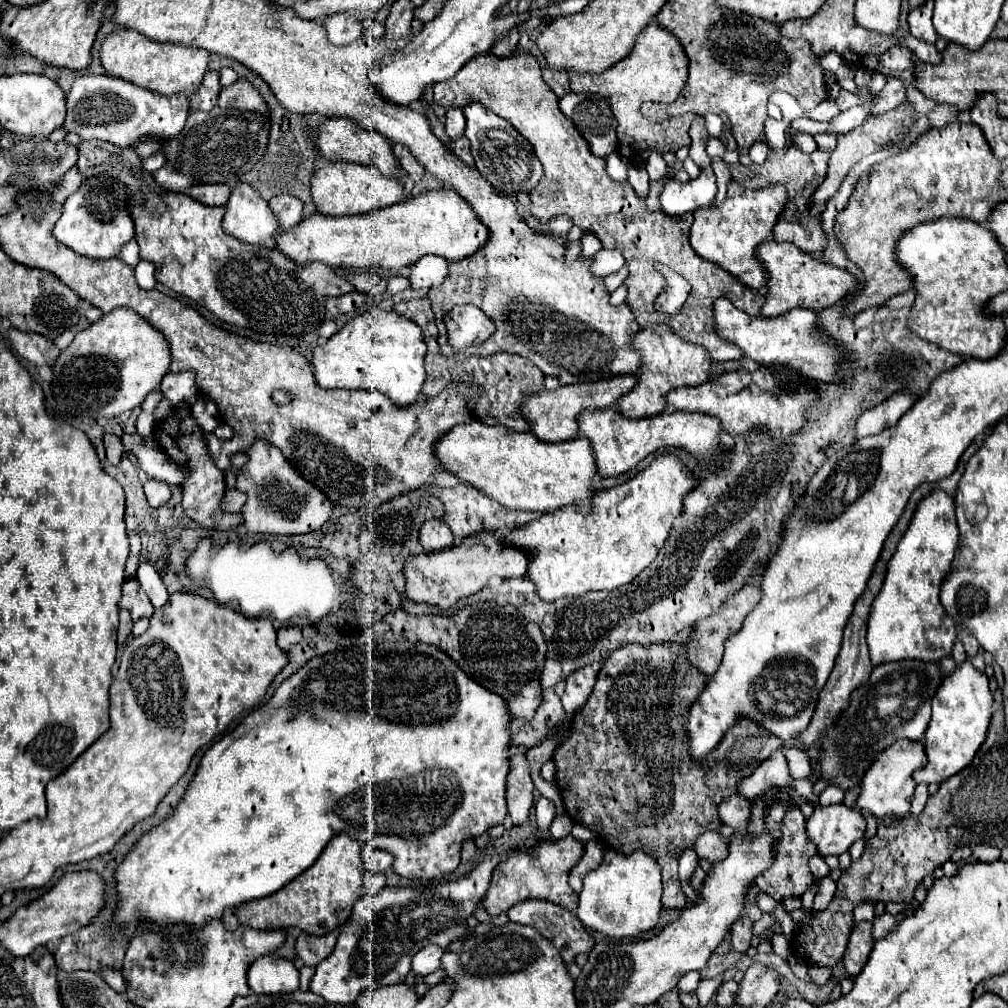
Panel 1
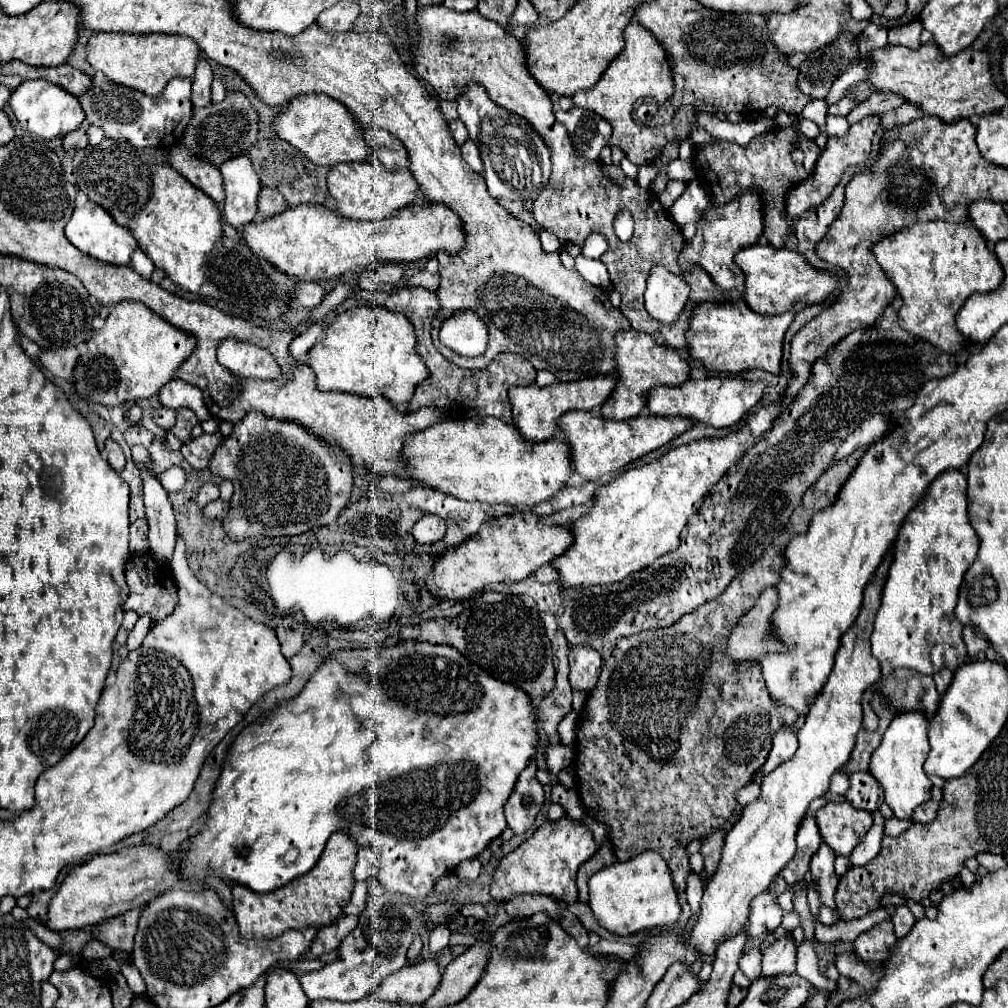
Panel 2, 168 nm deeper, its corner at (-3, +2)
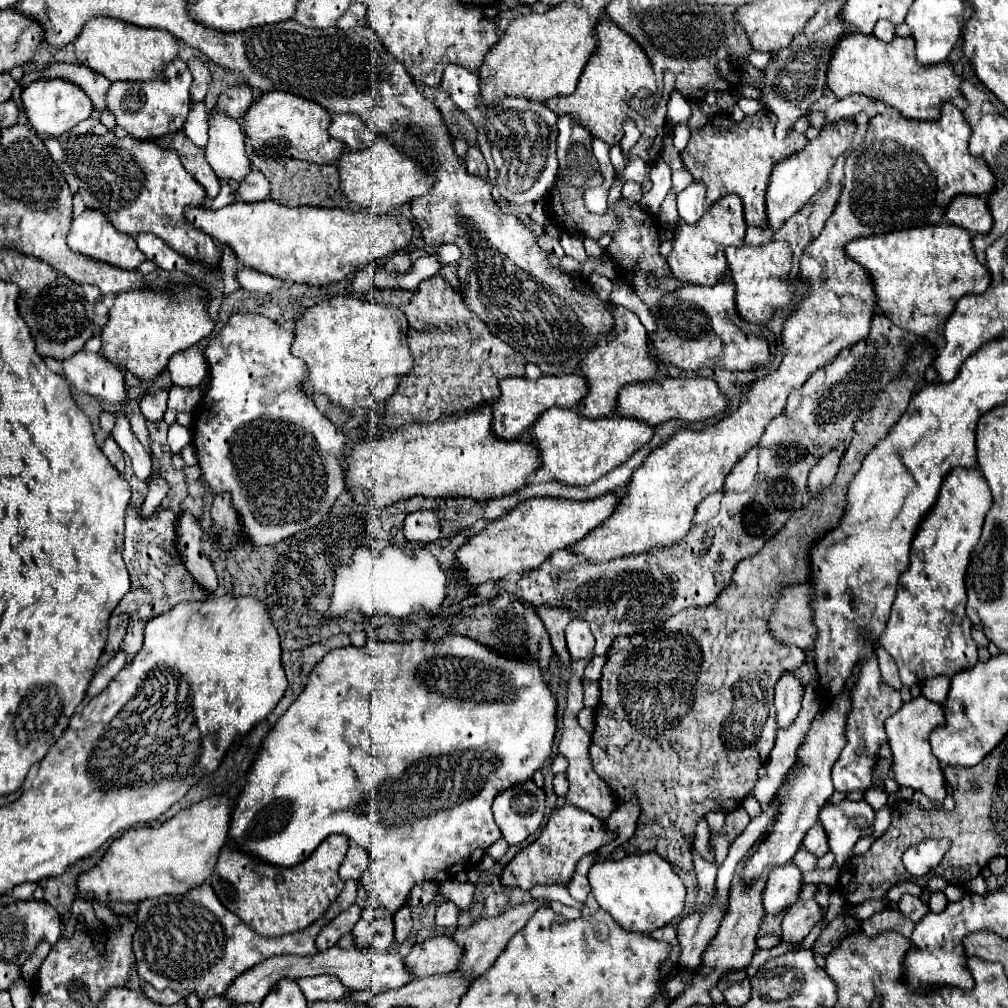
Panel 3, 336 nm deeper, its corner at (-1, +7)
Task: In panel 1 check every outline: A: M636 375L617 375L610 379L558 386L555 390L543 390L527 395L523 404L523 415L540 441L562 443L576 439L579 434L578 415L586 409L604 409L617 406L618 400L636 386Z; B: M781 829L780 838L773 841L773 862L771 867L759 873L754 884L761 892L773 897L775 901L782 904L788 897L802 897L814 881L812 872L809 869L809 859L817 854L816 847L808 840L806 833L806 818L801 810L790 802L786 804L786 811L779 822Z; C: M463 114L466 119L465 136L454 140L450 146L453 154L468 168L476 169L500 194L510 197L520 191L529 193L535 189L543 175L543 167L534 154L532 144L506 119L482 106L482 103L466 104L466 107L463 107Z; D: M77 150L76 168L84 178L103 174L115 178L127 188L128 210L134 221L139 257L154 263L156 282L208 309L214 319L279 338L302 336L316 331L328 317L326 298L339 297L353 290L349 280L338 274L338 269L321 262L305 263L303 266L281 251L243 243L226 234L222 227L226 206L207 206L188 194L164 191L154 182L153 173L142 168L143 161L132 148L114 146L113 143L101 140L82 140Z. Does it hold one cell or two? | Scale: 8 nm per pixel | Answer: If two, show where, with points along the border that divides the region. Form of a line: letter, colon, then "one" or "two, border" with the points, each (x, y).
A: one
B: one
C: two, border (465, 136), (469, 141), (470, 154), (476, 168)
D: one

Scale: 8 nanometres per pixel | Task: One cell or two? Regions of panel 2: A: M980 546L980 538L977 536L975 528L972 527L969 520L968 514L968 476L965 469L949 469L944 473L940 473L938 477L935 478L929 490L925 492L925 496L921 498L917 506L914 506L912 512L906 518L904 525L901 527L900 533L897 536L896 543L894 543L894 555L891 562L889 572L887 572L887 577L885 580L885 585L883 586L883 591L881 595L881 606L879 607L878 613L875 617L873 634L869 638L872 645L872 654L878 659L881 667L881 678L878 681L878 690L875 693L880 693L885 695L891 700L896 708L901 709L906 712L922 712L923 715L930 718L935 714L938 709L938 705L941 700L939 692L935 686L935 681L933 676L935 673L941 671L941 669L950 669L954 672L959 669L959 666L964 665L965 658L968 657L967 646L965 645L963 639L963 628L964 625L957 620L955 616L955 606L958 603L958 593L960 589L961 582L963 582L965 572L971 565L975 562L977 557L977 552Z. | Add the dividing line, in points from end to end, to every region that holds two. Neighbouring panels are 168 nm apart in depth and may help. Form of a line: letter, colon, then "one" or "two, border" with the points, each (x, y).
A: two, border (931, 676), (912, 669), (896, 668), (883, 679)

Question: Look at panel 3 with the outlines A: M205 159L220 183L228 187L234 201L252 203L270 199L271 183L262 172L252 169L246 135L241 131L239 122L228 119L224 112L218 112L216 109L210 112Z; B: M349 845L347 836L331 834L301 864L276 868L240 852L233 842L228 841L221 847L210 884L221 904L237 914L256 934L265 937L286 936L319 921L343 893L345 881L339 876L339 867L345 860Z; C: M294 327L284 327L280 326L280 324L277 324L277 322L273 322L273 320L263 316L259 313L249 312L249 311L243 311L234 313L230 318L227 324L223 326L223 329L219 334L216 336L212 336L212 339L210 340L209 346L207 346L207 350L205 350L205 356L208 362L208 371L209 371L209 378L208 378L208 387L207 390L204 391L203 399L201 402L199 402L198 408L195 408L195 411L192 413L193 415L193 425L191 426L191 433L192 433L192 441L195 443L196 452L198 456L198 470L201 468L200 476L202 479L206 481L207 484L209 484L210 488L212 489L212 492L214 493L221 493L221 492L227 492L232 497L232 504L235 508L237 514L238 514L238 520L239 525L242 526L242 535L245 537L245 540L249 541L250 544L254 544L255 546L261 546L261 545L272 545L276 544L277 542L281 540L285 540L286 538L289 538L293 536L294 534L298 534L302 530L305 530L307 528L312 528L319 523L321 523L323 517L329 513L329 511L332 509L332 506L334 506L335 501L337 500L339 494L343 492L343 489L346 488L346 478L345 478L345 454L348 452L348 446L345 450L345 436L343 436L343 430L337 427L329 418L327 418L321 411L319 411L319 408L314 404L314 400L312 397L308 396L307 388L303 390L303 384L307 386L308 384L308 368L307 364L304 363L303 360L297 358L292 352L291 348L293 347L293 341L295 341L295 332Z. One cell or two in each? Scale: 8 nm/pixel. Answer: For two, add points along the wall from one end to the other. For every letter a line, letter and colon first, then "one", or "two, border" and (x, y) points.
A: two, border (252, 169), (238, 188), (238, 200)
B: one
C: one

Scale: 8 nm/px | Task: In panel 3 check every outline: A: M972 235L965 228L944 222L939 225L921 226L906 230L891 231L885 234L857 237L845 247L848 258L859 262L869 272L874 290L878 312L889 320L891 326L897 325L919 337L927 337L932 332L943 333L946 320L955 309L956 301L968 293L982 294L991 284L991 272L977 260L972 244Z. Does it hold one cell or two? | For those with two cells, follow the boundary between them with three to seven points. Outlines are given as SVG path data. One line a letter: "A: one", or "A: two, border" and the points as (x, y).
A: one

